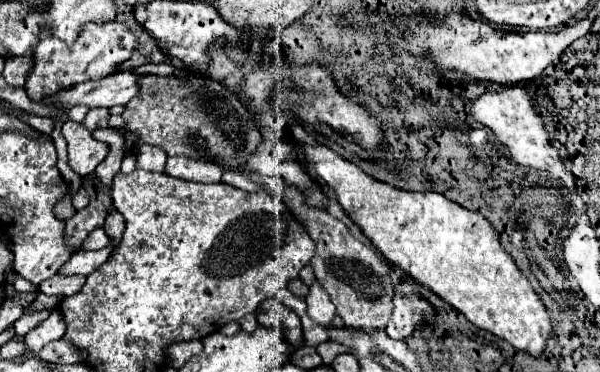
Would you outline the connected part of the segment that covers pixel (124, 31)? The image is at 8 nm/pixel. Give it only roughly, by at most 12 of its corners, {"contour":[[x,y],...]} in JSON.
{"contour":[[86,25],[72,49],[42,33],[24,89],[36,103],[130,59],[128,25]]}

